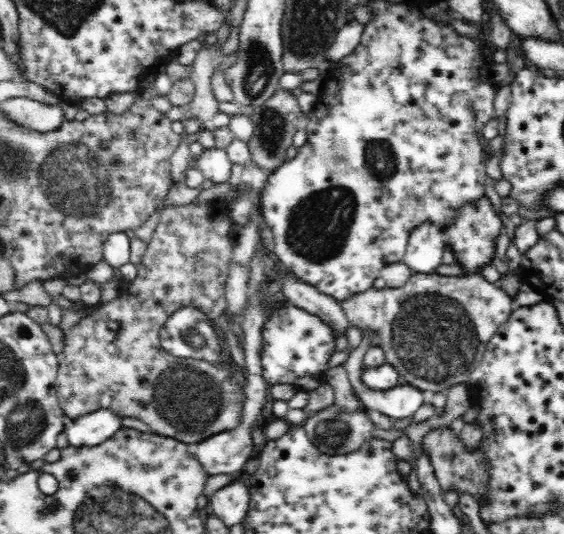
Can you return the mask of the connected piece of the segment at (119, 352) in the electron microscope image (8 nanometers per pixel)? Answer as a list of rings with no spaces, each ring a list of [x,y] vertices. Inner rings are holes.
[[[194,200],[189,204],[169,204],[162,208],[159,213],[159,219],[152,240],[147,244],[147,249],[141,258],[141,262],[135,266],[137,275],[130,281],[128,288],[120,292],[122,296],[106,303],[97,304],[90,313],[80,318],[79,322],[71,327],[65,336],[64,357],[59,360],[55,387],[61,410],[68,418],[75,419],[85,414],[90,414],[95,410],[110,409],[124,417],[139,418],[142,422],[146,422],[146,424],[150,426],[151,432],[162,437],[169,437],[184,442],[186,445],[202,442],[210,438],[210,436],[216,436],[216,434],[220,434],[220,432],[230,432],[230,430],[236,430],[236,428],[240,426],[243,413],[243,402],[245,401],[245,389],[244,385],[239,384],[237,372],[233,370],[236,364],[233,362],[230,352],[228,352],[229,344],[226,335],[221,328],[221,324],[217,321],[225,312],[225,282],[229,275],[229,266],[233,262],[232,252],[236,236],[237,231],[235,230],[235,224],[228,215],[226,207],[217,207],[215,202]],[[186,307],[192,307],[202,311],[202,313],[208,317],[208,321],[212,322],[212,326],[215,327],[216,338],[219,338],[220,345],[222,345],[222,358],[220,358],[220,362],[208,362],[202,359],[182,360],[180,357],[170,356],[168,352],[165,352],[162,348],[159,335],[162,325],[173,312]]]

